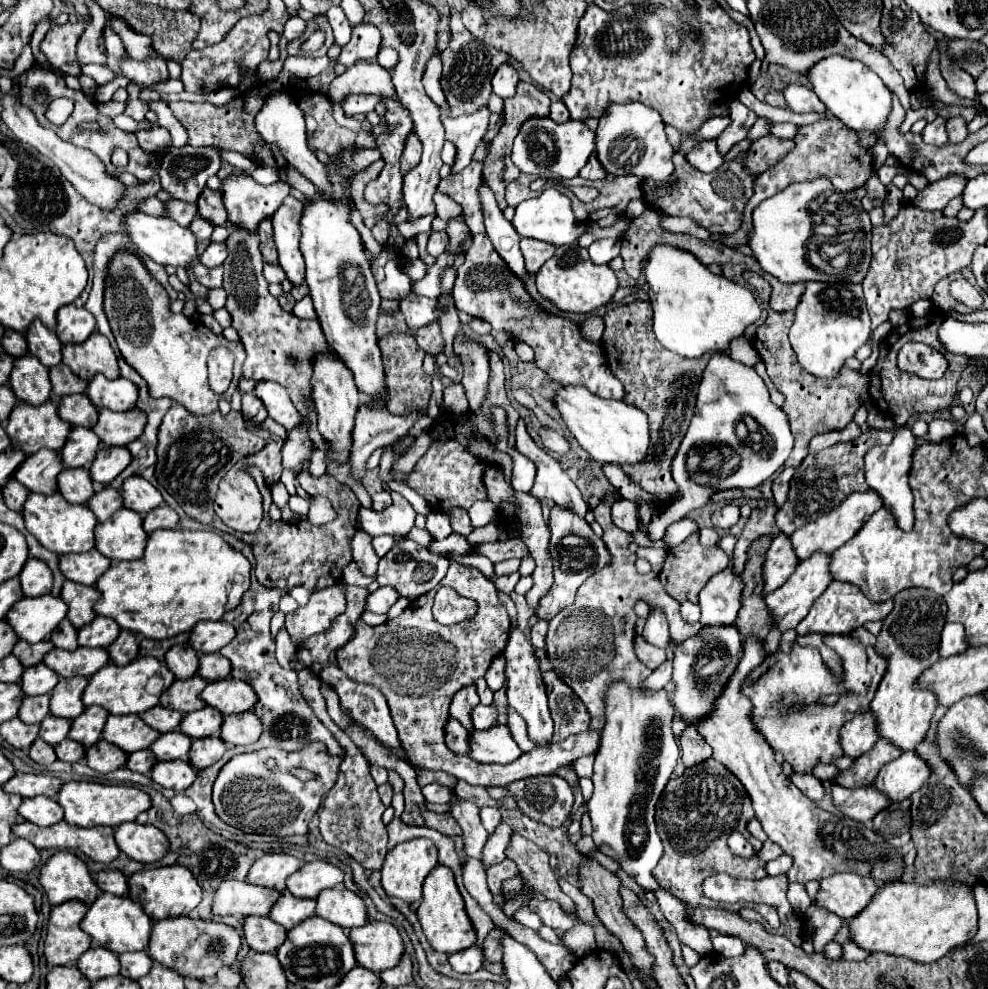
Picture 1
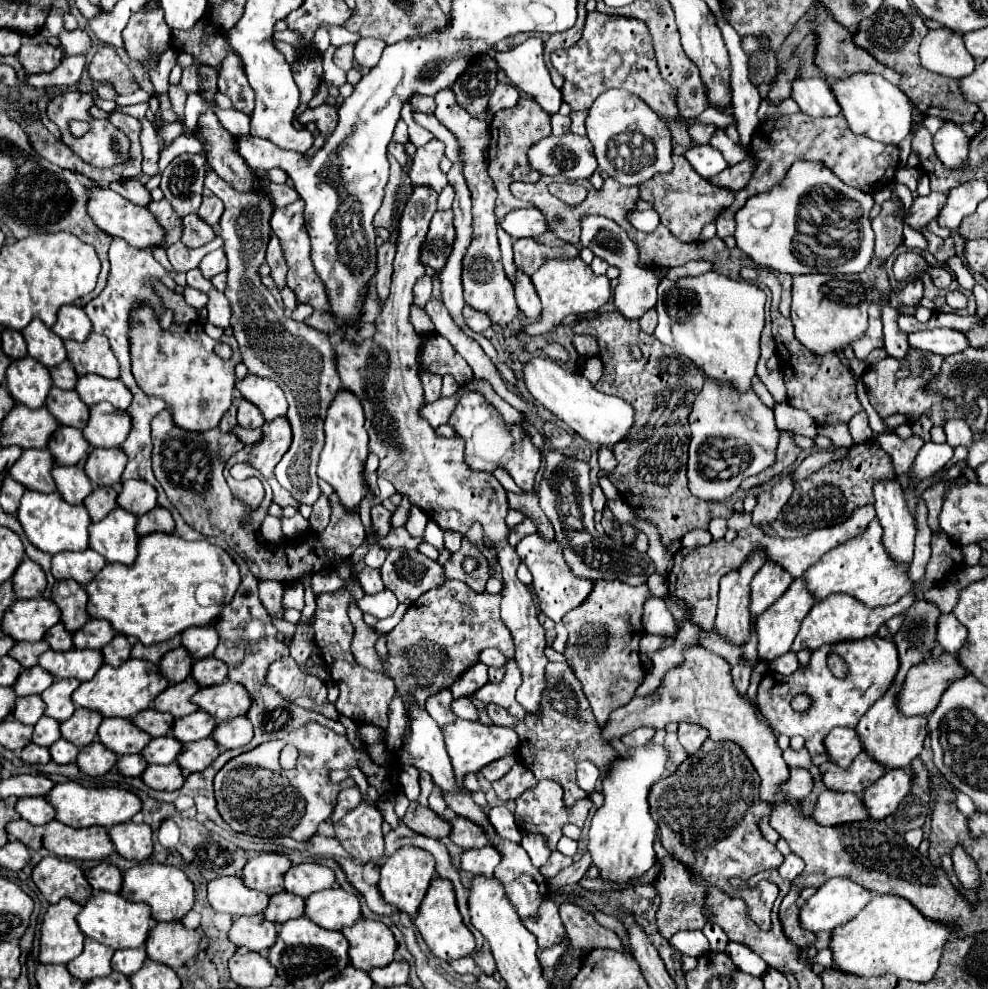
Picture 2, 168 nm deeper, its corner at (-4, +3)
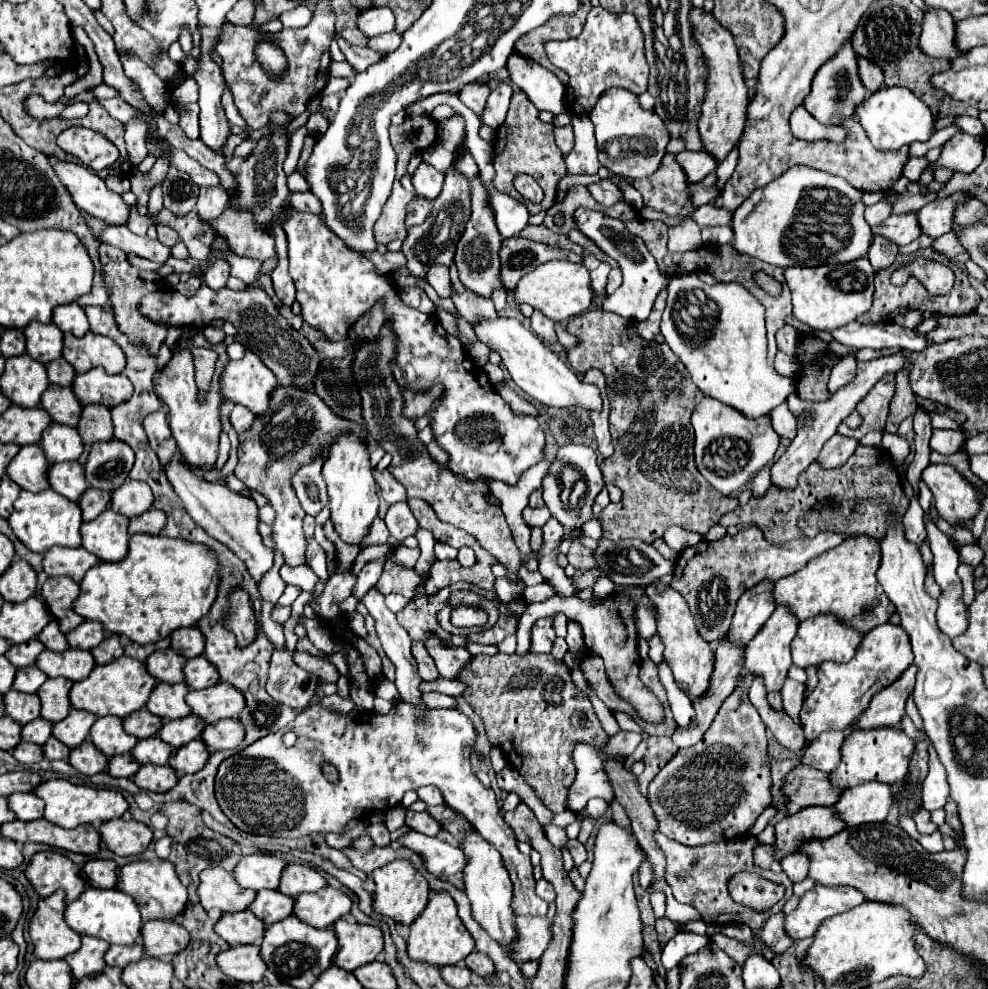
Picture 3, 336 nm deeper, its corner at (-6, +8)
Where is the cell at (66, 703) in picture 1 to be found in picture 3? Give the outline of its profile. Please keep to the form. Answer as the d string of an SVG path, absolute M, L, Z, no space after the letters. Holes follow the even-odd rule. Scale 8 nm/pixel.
M49 678L39 690L37 696L41 700L41 718L55 724L59 720L63 720L69 710L69 690L71 690L73 682L67 678Z

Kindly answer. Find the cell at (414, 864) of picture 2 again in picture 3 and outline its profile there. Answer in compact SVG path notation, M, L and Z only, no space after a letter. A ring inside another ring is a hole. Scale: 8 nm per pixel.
M395 860L395 862L385 864L383 868L377 868L373 872L373 882L375 882L373 910L381 916L395 920L397 924L411 924L427 906L427 900L429 900L427 880L407 860Z

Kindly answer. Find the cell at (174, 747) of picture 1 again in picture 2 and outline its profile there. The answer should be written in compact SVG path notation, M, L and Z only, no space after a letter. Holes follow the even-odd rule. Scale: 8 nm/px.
M163 735L163 737L151 739L149 747L145 747L141 751L141 755L147 759L147 763L167 765L177 759L177 755L181 753L181 747L183 747L183 743L179 739L175 739L173 735Z

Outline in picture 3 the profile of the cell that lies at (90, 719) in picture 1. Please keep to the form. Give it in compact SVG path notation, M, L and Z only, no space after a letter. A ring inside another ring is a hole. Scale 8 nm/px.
M71 710L67 718L53 724L53 736L65 746L75 748L89 738L89 730L97 718L85 710Z

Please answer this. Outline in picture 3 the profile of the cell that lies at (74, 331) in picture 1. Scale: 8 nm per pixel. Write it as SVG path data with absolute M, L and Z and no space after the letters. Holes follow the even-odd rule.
M77 302L57 306L57 308L53 310L53 324L55 324L61 332L71 332L71 334L77 336L77 338L81 338L83 334L89 332L87 316L85 316L83 308L81 308Z

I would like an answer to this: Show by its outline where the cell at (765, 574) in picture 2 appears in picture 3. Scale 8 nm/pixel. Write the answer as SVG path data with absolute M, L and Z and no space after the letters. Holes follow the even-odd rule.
M759 582L739 598L731 628L727 632L729 642L733 642L739 648L745 648L751 642L751 638L769 620L773 610L775 610L775 602L771 598L771 582ZM739 642L747 642L747 644L741 646Z

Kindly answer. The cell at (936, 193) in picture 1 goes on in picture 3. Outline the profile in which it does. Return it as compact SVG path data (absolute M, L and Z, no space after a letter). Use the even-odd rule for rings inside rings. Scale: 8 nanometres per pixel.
M915 212L901 214L901 216L889 216L883 224L873 228L873 236L883 236L897 246L911 244L913 240L919 238L919 234L921 230L915 220Z

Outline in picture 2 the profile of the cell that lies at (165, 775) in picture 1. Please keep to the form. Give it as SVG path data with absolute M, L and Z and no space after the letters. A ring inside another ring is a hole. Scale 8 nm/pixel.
M169 763L169 765L149 765L141 779L159 791L177 791L183 787L185 783L185 775L181 771L181 767L177 767L177 763Z

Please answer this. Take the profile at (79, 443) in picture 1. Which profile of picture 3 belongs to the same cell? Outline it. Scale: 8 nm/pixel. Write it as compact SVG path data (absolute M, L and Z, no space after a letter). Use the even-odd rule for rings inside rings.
M51 422L41 440L41 448L51 464L77 460L83 452L83 442L79 438L79 432L73 426L63 426L57 422Z

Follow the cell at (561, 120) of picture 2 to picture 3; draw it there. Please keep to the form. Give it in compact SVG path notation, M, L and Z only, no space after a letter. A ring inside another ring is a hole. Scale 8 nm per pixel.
M571 126L555 128L555 140L557 140L557 146L561 148L561 152L569 154L569 150L573 146L573 128Z

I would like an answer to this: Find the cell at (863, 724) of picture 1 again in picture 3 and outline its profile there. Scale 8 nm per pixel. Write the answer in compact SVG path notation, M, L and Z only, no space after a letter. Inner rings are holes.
M829 730L819 734L819 738L815 738L815 742L809 742L801 754L801 764L813 766L821 772L831 772L835 770L835 766L839 766L839 758L841 758L841 744L843 744L843 732L837 730Z

